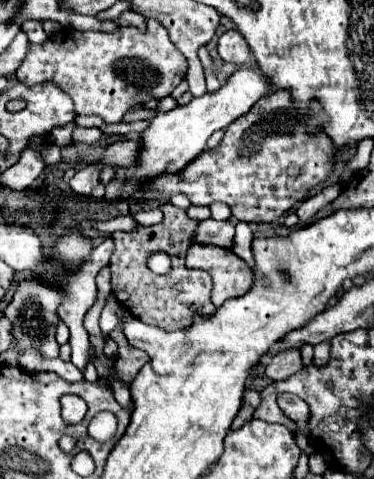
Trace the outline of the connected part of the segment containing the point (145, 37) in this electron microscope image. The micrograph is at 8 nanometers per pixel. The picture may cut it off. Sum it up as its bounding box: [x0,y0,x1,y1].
[17,19,187,123]

